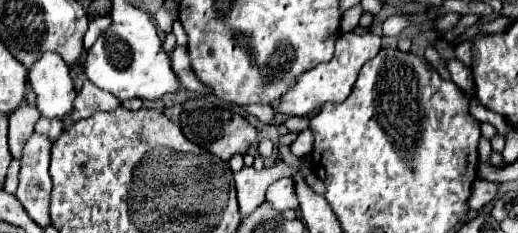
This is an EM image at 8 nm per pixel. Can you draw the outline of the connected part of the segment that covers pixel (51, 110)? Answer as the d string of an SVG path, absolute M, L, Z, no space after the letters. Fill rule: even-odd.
M46 51L28 69L28 81L36 93L36 105L44 117L64 119L72 111L76 91L70 79L70 69L58 53Z

